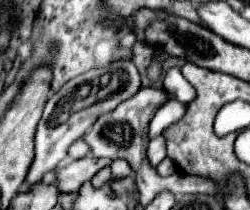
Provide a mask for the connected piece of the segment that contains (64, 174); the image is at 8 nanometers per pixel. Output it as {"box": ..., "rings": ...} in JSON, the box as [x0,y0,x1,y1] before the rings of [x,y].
{"box":[53,156,111,192],"rings":[[[85,156],[71,164],[61,164],[53,170],[55,174],[53,184],[57,186],[59,192],[75,192],[79,184],[91,180],[95,172],[99,172],[107,164],[111,164],[109,158],[93,158],[93,156]]]}

